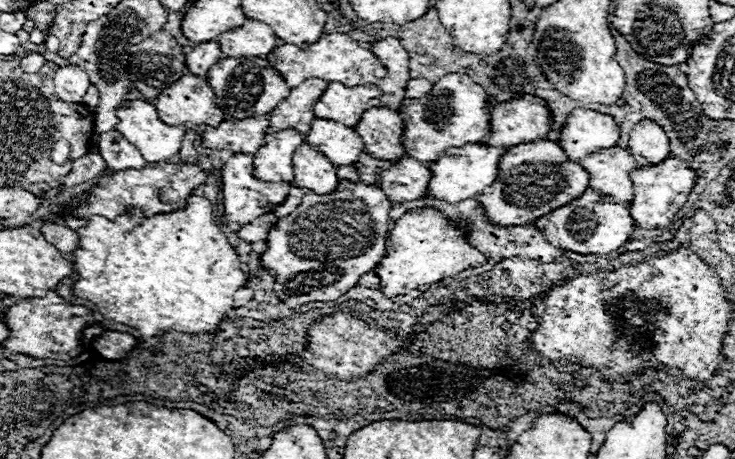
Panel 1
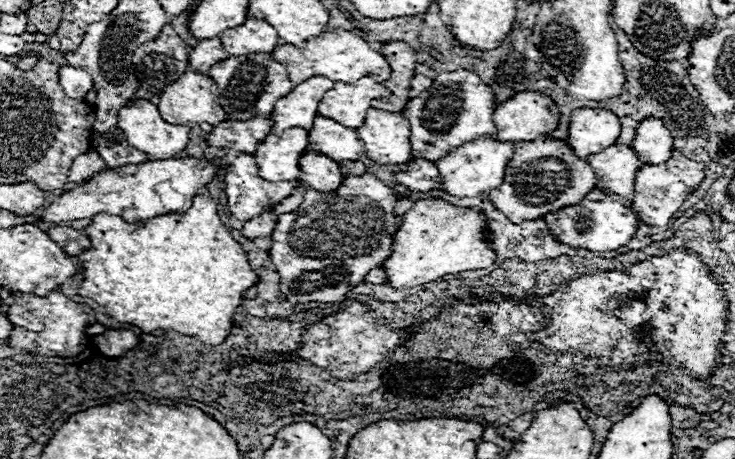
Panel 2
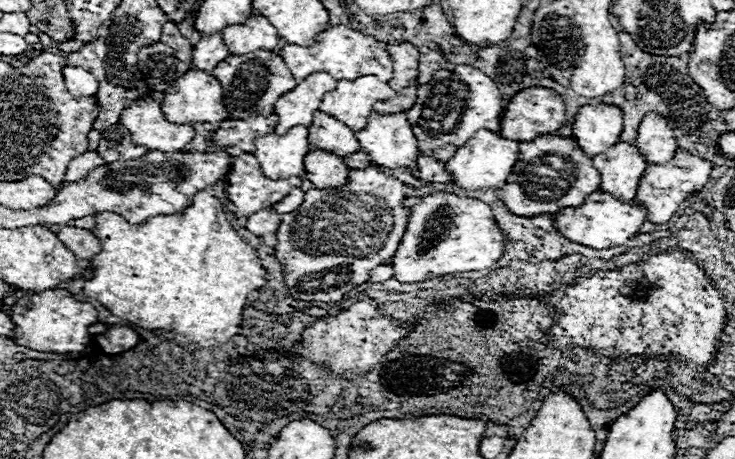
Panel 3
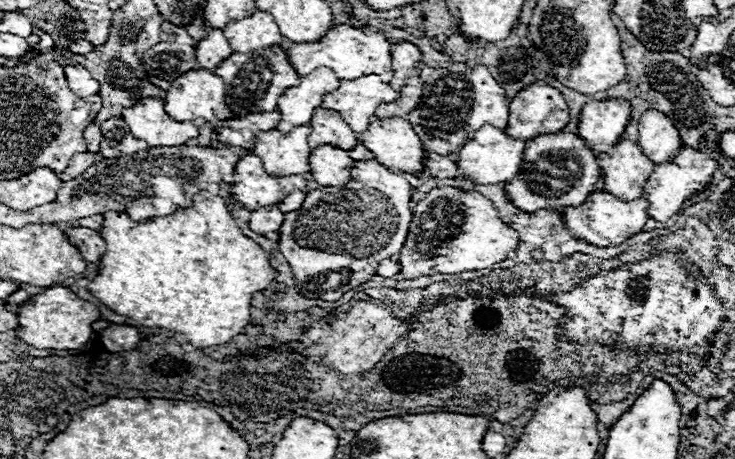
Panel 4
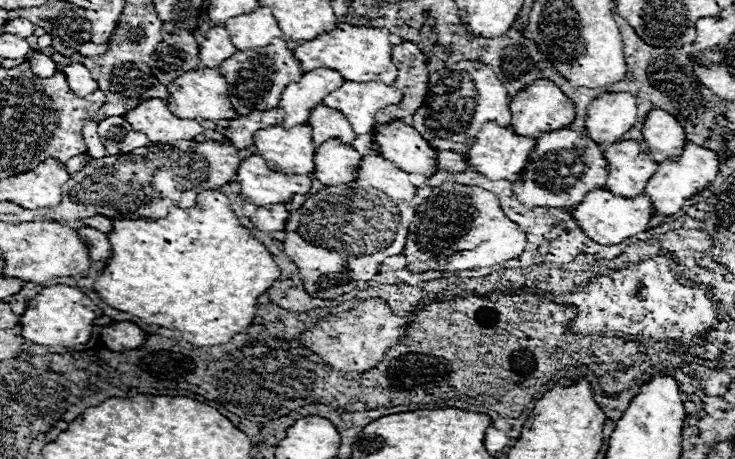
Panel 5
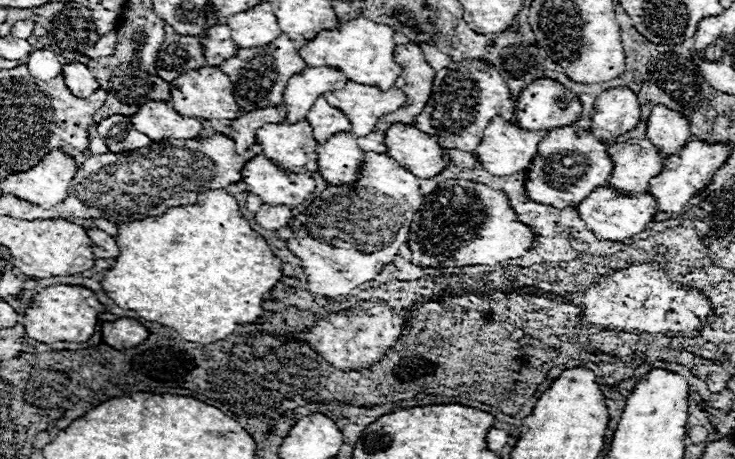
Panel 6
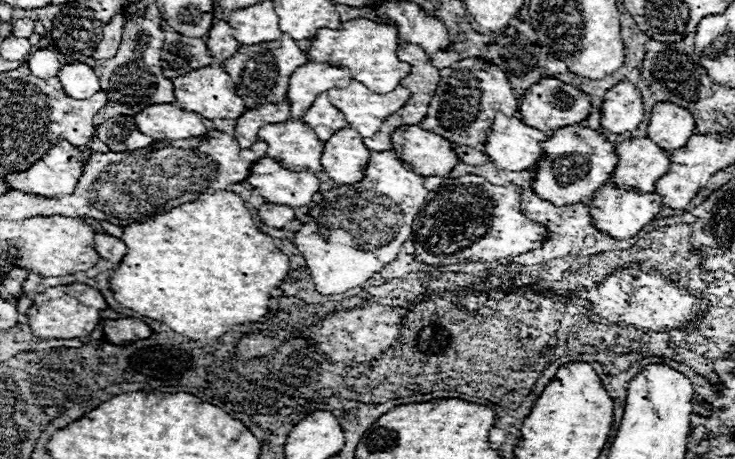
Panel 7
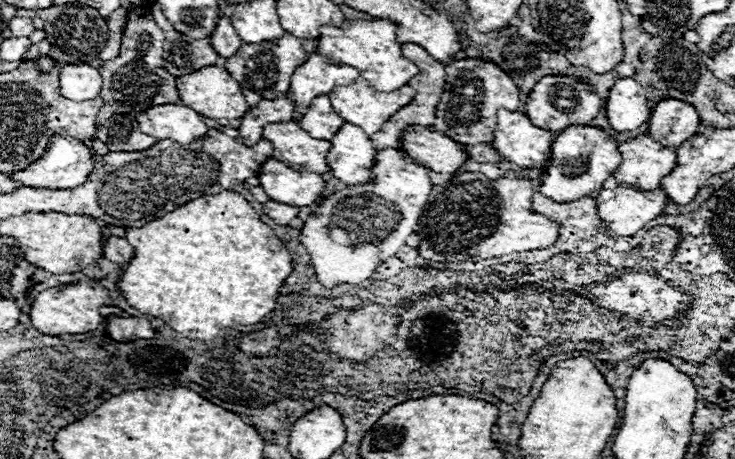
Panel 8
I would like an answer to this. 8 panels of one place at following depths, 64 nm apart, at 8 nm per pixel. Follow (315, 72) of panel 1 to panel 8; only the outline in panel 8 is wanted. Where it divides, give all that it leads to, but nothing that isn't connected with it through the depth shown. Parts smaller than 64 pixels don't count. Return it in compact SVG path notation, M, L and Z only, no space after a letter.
M346 20L340 28L320 28L318 54L324 54L336 64L348 64L360 70L374 90L392 92L408 84L420 74L420 68L402 56L402 44L396 42L398 24L392 20Z

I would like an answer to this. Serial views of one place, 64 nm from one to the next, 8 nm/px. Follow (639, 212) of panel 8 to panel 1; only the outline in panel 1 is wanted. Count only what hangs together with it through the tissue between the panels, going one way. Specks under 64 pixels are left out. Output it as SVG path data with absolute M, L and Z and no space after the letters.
M588 188L578 200L572 200L568 206L556 208L536 220L536 226L544 232L544 236L558 248L566 248L578 254L610 254L616 252L624 242L630 240L636 222L632 220L626 206L620 206L616 202L602 202L608 200L606 196L596 194L592 188Z

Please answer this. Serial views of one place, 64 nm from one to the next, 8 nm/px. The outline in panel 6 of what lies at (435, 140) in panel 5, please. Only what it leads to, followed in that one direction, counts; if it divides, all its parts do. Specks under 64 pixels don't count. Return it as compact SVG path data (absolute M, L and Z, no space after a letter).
M480 60L452 62L448 68L436 72L432 96L424 106L424 112L414 120L414 126L430 136L438 136L440 146L444 148L472 152L478 148L484 128L494 116L502 116L504 120L514 118L514 104L516 100L512 98L508 84L492 64Z

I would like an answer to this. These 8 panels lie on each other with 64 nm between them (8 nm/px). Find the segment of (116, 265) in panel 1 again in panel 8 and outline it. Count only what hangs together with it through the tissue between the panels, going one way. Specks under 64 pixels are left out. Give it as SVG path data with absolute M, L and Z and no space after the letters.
M232 190L202 196L160 220L148 222L142 228L130 228L126 230L126 240L136 248L132 264L124 268L118 282L128 304L144 314L164 320L186 338L196 340L212 340L226 326L258 324L276 308L278 290L292 272L292 254L288 248L276 232L260 220L252 204Z

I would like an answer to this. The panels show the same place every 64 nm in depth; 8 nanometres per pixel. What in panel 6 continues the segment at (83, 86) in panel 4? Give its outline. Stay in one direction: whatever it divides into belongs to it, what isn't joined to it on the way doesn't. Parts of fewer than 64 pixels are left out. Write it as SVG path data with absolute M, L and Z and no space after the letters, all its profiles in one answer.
M72 62L72 64L64 64L62 66L62 76L64 76L64 84L66 88L80 98L88 98L94 90L98 90L98 82L92 76L90 68L86 64L80 62Z

